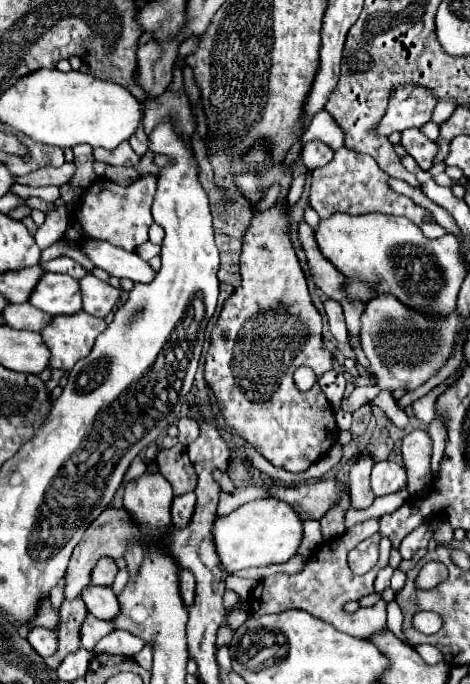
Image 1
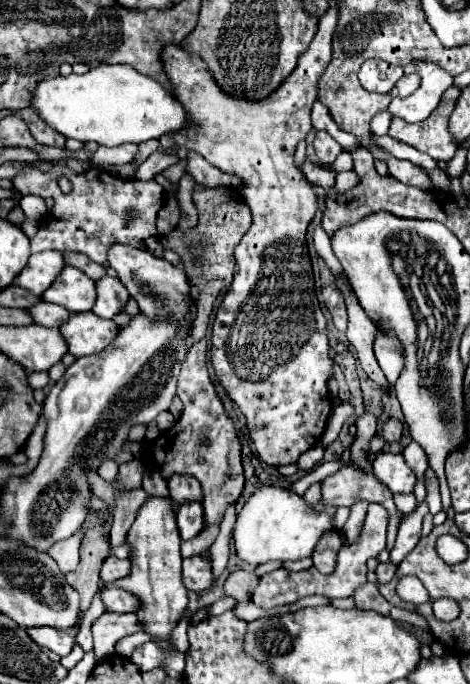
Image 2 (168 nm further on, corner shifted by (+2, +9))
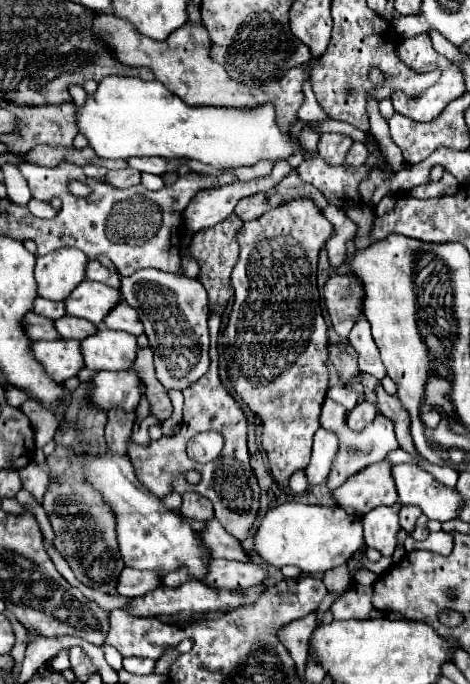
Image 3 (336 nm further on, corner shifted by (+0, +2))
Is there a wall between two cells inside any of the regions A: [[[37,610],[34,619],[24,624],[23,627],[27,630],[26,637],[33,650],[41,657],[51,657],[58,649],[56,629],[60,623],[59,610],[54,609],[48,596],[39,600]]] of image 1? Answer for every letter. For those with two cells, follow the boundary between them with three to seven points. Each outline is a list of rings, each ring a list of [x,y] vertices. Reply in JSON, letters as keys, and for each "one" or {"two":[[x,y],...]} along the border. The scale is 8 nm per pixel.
{"A":{"two":[[55,630],[34,626],[27,631]]}}

